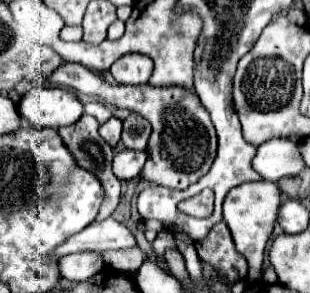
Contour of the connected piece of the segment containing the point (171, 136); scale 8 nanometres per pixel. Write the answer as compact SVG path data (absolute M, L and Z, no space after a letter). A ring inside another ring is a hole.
M68 62L54 70L50 82L54 86L72 88L76 92L102 98L106 104L112 104L116 108L128 108L130 112L142 114L152 124L152 136L146 148L148 160L144 164L144 170L140 172L142 180L166 188L184 190L190 184L198 182L198 178L202 178L210 170L216 158L216 132L208 110L204 110L200 98L196 98L192 90L184 90L182 86L108 84L102 80L100 74L92 72L90 68L82 64L68 64Z

